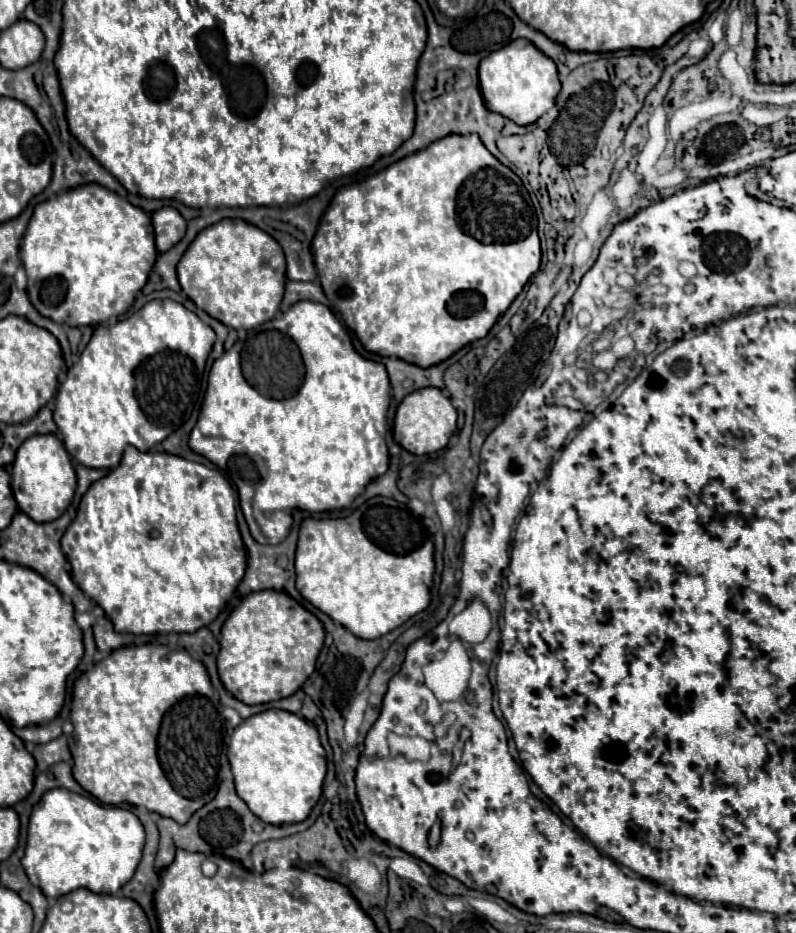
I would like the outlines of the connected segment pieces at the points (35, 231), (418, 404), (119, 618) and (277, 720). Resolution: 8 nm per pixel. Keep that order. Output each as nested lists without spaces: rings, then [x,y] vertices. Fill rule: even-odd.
[[[95,183],[79,185],[37,205],[21,247],[21,261],[29,279],[27,295],[33,307],[43,317],[49,317],[57,323],[67,323],[69,327],[99,325],[111,317],[123,315],[135,301],[137,291],[145,287],[157,259],[153,234],[149,213],[133,207],[115,191]]]
[[[425,387],[423,391],[413,391],[401,401],[395,415],[393,435],[395,435],[395,441],[409,453],[427,455],[427,453],[435,453],[443,449],[449,443],[455,431],[455,425],[457,425],[457,411],[451,405],[449,397],[445,397],[441,389]]]
[[[127,447],[125,455],[119,463],[119,467],[115,467],[107,477],[95,481],[89,491],[83,495],[79,511],[75,521],[67,527],[63,539],[61,539],[61,547],[73,567],[73,579],[75,583],[81,587],[81,591],[91,597],[99,607],[103,607],[105,615],[113,621],[115,631],[119,633],[133,633],[133,635],[151,635],[151,633],[193,633],[201,627],[207,627],[223,609],[223,605],[229,601],[229,597],[233,595],[233,591],[237,589],[239,581],[245,575],[245,567],[247,567],[247,549],[241,541],[241,533],[237,527],[237,517],[235,517],[235,493],[229,485],[229,481],[219,473],[213,471],[201,463],[193,463],[187,461],[183,457],[177,455],[169,455],[169,453],[141,453],[135,447]],[[157,529],[161,535],[157,539],[149,537],[149,531]]]
[[[269,709],[245,719],[243,725],[239,725],[231,735],[227,757],[231,763],[231,771],[235,775],[237,795],[265,823],[271,823],[271,825],[301,823],[309,817],[311,809],[321,797],[321,787],[327,771],[325,749],[321,747],[317,729],[295,713],[283,711],[283,709]]]

